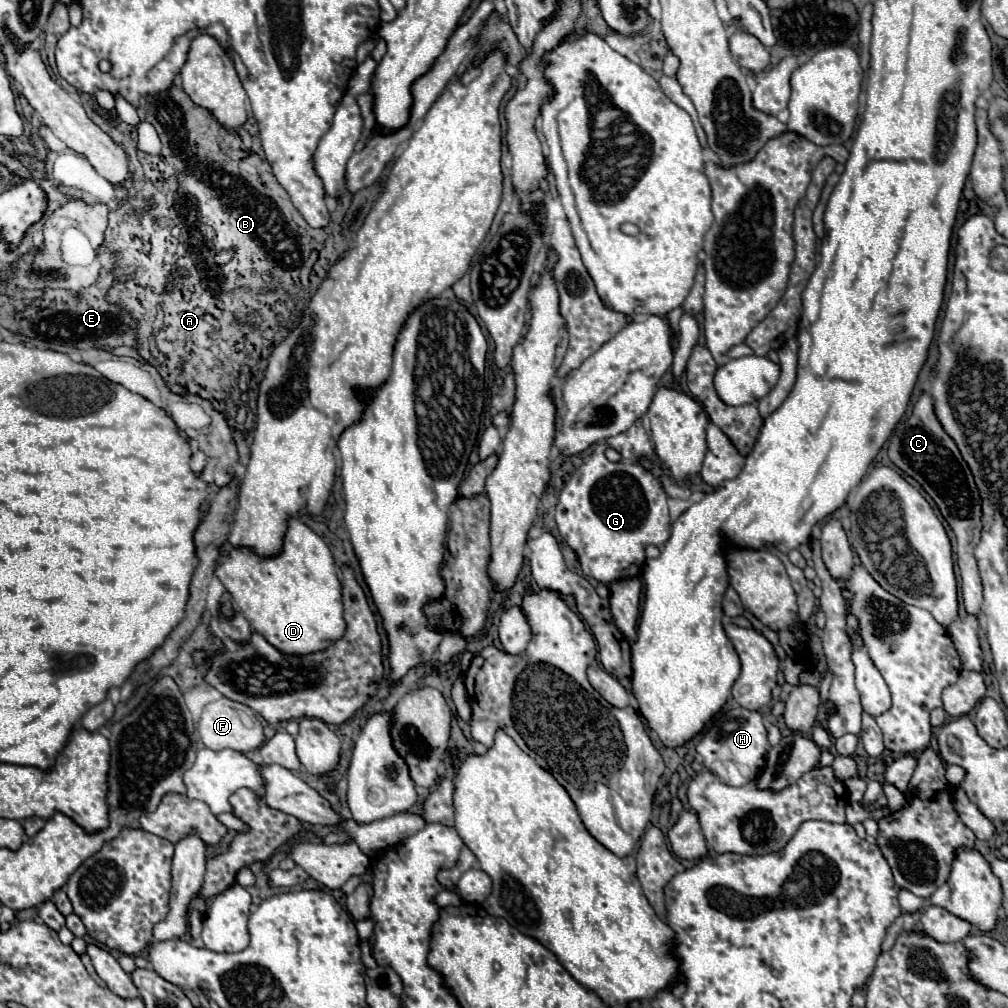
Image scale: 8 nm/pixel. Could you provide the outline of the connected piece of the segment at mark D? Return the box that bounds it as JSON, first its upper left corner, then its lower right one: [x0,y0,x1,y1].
[216,518,346,654]

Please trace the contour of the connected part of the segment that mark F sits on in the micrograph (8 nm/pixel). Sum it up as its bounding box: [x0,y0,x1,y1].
[198,698,264,752]

